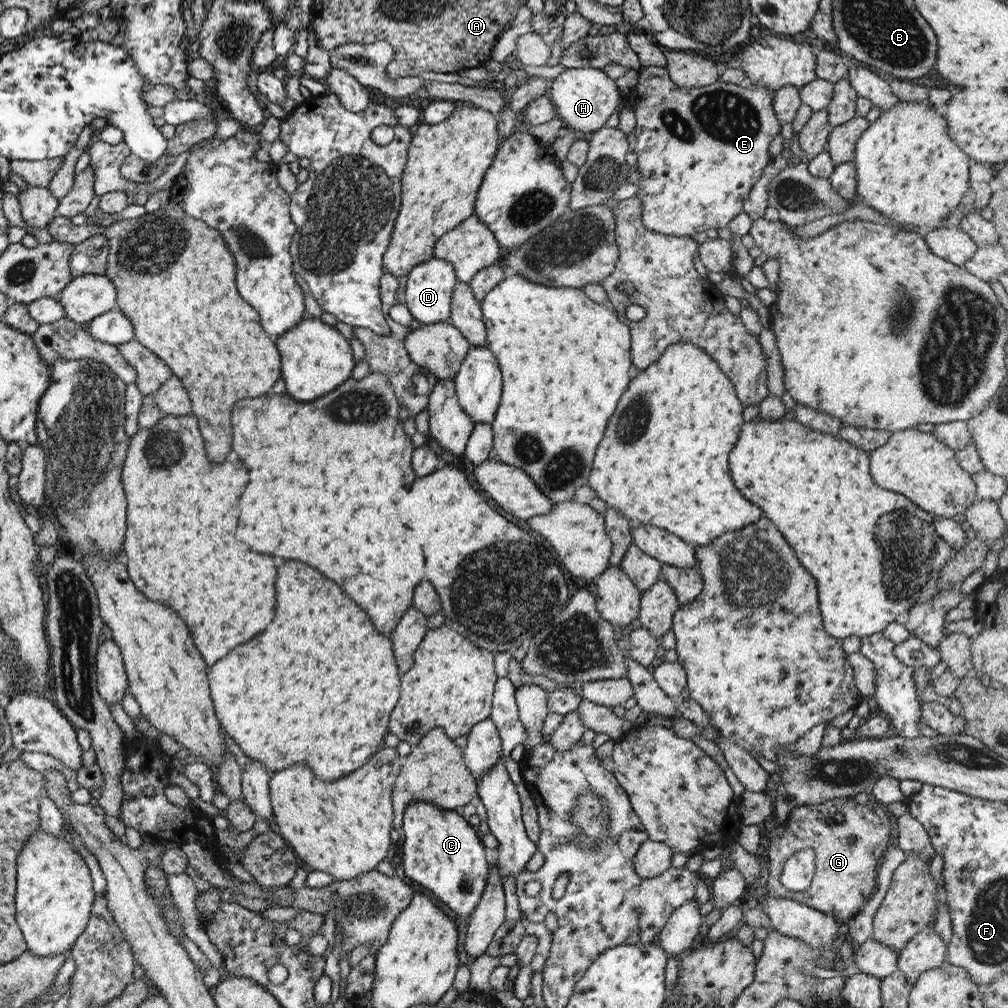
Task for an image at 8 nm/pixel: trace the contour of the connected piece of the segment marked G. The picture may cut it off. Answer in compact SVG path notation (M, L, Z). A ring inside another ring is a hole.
M853 796L832 798L818 805L801 805L791 809L783 822L772 828L768 846L769 873L766 880L766 890L771 898L783 896L783 898L795 900L799 904L805 904L819 910L823 914L831 915L837 922L846 922L860 910L876 890L876 872L881 864L883 853L894 842L891 837L893 824L889 820L889 813L885 805L877 803L870 798L865 804L855 802ZM848 836L853 836L853 843L849 843ZM801 849L811 849L814 854L814 873L809 886L801 892L787 890L783 884L779 884L779 873L783 863L793 853Z

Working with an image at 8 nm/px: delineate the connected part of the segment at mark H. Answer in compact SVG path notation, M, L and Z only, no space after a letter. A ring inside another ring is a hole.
M595 67L565 69L556 78L550 80L545 95L555 108L556 117L561 118L563 125L578 133L578 136L582 132L595 132L603 127L622 98L614 81L600 68Z

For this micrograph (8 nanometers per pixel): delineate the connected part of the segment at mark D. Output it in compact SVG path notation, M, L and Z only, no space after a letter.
M429 258L427 262L419 262L409 270L405 294L401 297L401 303L407 307L413 320L421 325L435 324L449 320L449 310L453 288L458 284L451 263L443 258Z

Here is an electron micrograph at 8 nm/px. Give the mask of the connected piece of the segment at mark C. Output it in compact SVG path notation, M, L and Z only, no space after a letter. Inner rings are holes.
M409 802L403 811L402 830L405 838L401 852L404 875L429 890L441 904L445 904L457 916L470 916L482 895L490 858L473 827L454 810L443 810L429 802Z

